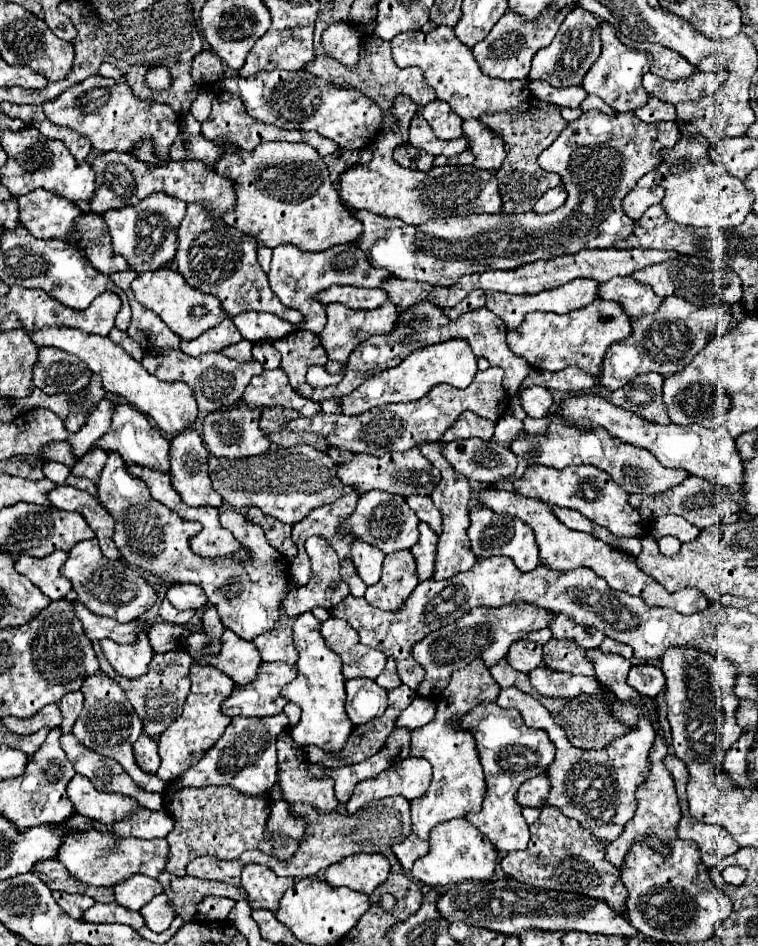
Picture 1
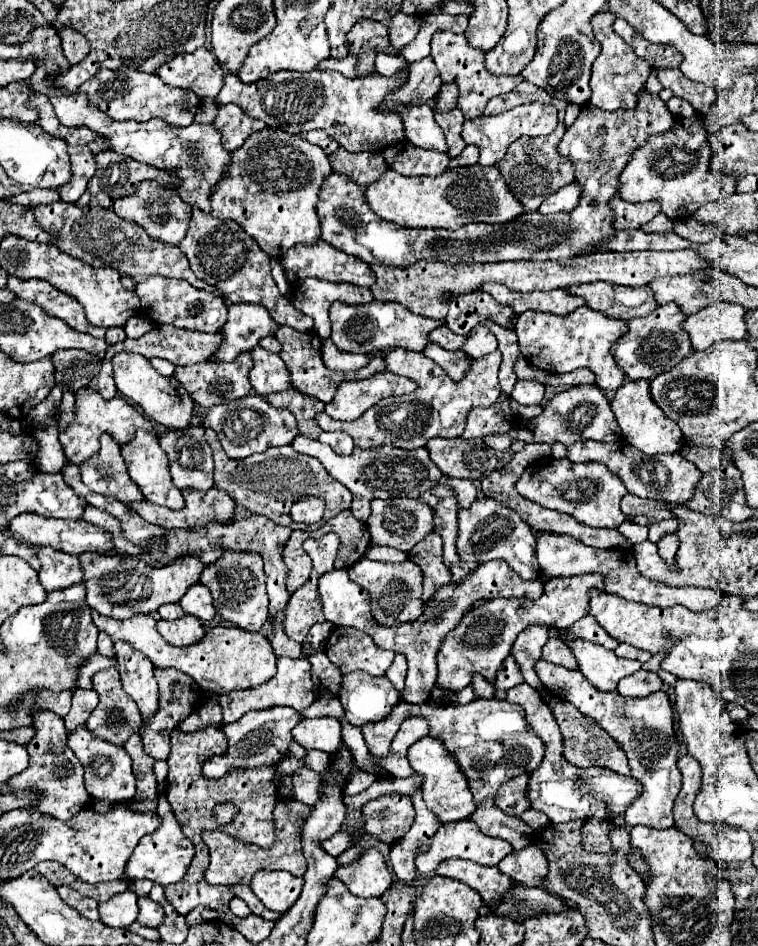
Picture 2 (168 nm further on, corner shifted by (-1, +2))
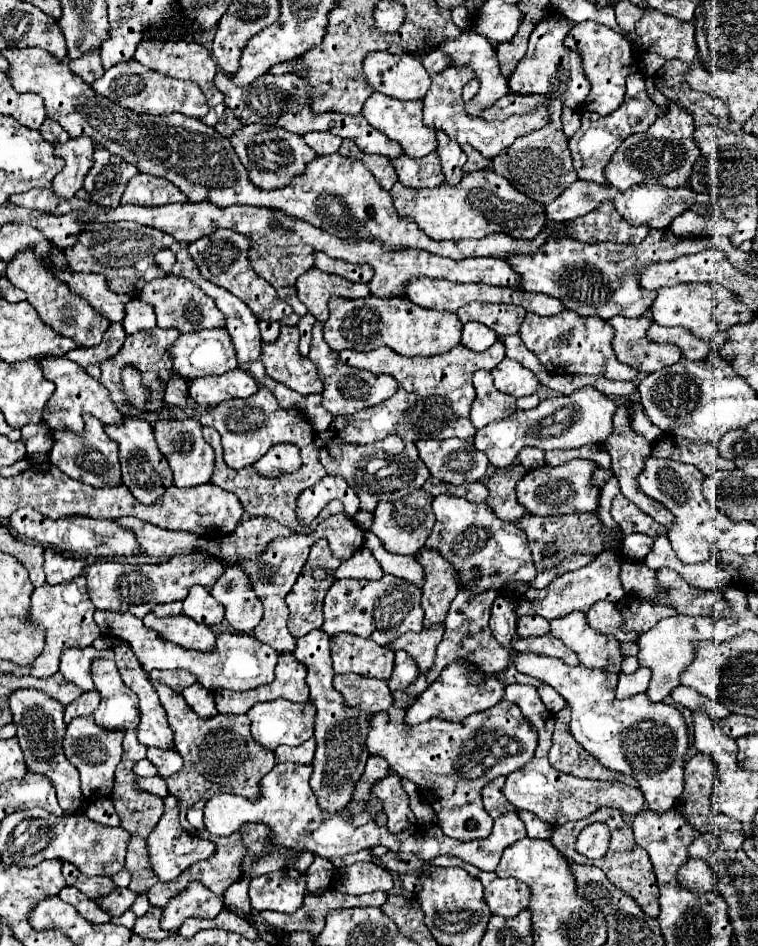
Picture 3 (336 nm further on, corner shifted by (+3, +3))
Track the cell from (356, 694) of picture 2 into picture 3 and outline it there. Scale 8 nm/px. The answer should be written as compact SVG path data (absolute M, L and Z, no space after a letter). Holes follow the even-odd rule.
M356 674L350 676L334 676L334 688L344 694L344 700L348 706L368 710L368 712L380 712L388 710L392 706L392 692L388 690L386 682L372 680L372 678L362 678Z

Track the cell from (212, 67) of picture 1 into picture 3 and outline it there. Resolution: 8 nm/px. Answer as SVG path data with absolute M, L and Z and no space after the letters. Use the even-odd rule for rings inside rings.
M144 40L138 44L134 60L138 60L144 66L152 66L152 70L160 70L162 74L168 74L168 76L174 76L180 80L194 80L198 86L204 88L210 108L224 102L224 94L214 86L214 76L218 72L218 64L214 62L214 58L210 56L210 52L204 46L200 46L192 40L170 40L170 42Z

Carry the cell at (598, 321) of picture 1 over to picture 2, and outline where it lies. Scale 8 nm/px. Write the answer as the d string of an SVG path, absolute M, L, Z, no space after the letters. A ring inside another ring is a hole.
M580 307L568 315L552 315L542 311L524 311L516 319L514 327L524 359L548 373L568 373L578 367L588 367L596 375L596 385L606 391L622 387L626 375L618 371L618 365L610 353L610 347L616 339L628 333L626 321L610 319L602 311L590 307Z

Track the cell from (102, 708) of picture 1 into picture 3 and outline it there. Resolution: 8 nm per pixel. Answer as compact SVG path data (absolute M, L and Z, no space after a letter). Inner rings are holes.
M96 660L92 664L92 680L102 696L94 712L96 724L112 730L134 730L140 722L136 694L124 686L114 660Z

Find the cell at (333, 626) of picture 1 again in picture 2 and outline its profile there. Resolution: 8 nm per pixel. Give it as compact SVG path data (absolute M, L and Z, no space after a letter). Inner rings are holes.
M336 627L326 643L326 655L342 673L360 669L368 675L384 675L394 661L394 651L380 649L354 627Z

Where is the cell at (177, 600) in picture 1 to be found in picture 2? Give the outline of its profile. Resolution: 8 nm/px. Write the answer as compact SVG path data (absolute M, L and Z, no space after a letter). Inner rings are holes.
M200 583L192 585L184 593L184 597L180 599L180 607L188 615L198 617L200 621L210 621L214 617L214 613L216 613L214 607L212 607L212 595L210 595L210 591L204 585L200 585Z

